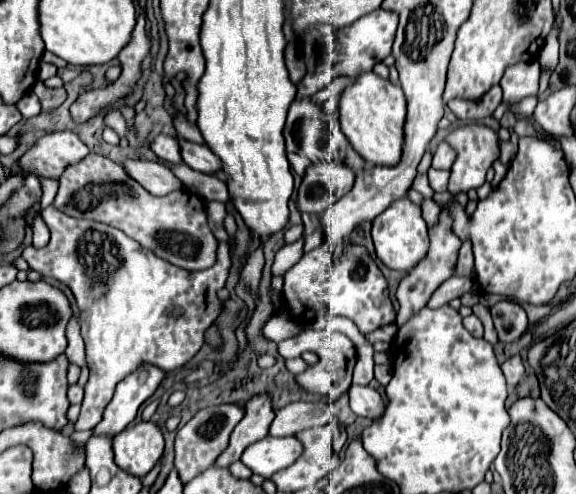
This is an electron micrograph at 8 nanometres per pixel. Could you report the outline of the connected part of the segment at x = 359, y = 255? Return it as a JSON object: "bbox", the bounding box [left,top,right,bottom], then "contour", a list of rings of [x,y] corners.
{"bbox":[282,242,396,334],"contour":[[[324,242],[322,246],[306,252],[298,264],[294,264],[286,274],[284,274],[284,288],[282,288],[282,296],[284,296],[284,302],[286,302],[286,308],[288,308],[288,314],[292,316],[294,312],[298,312],[300,316],[300,310],[294,310],[294,304],[302,304],[308,308],[308,304],[324,304],[326,312],[328,314],[334,314],[334,316],[344,316],[344,318],[350,318],[358,330],[362,334],[368,334],[372,332],[374,328],[382,326],[382,324],[392,324],[396,320],[396,310],[394,310],[394,304],[392,304],[392,298],[390,298],[390,288],[388,288],[388,282],[386,278],[382,276],[380,268],[374,264],[374,260],[370,258],[368,250],[364,246],[358,246],[358,244],[348,244],[346,250],[334,258],[332,256],[332,250],[330,246]]]}

